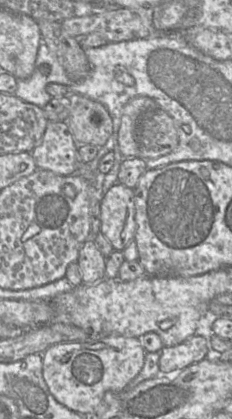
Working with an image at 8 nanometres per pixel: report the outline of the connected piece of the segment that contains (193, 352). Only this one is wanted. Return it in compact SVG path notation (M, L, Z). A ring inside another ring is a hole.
M194 334L182 343L160 351L160 374L173 374L205 359L210 354L209 340Z

